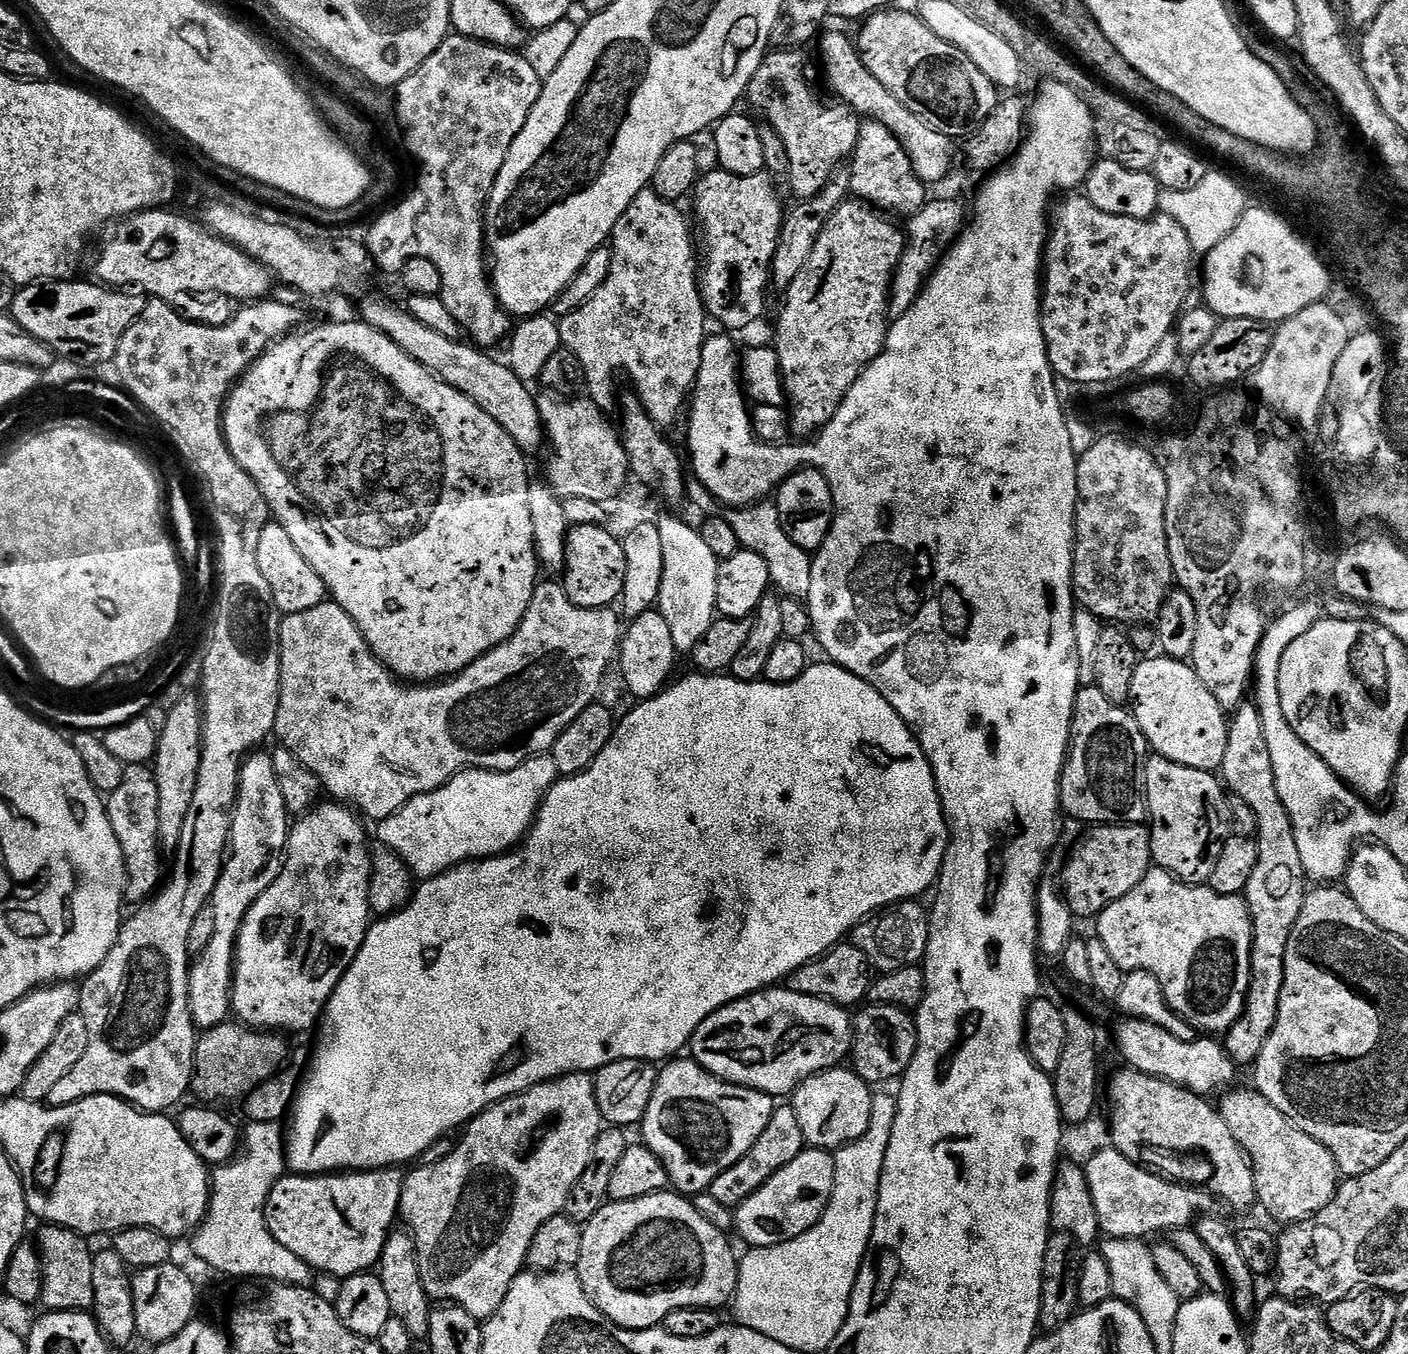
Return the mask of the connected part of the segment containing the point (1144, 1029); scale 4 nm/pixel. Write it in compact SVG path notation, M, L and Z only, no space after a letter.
M1124 1018L1121 1021L1116 1028L1116 1044L1124 1055L1123 1063L1127 1067L1135 1068L1142 1074L1150 1074L1159 1080L1177 1084L1180 1088L1205 1098L1211 1097L1211 1092L1223 1093L1229 1086L1237 1083L1235 1080L1238 1066L1225 1052L1219 1039L1183 1040L1174 1038L1174 1034L1170 1034L1162 1026L1151 1024L1148 1020Z

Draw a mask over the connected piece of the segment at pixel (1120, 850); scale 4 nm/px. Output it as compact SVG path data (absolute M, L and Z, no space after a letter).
M1143 823L1096 826L1089 832L1092 832L1089 836L1079 837L1062 871L1062 895L1076 918L1099 916L1110 902L1118 902L1118 898L1130 894L1154 864L1152 834Z

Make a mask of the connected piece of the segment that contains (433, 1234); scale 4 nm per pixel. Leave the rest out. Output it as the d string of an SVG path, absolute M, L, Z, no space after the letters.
M572 1072L569 1076L559 1076L556 1080L548 1080L544 1084L534 1086L530 1090L521 1092L518 1096L511 1096L486 1111L480 1112L469 1120L463 1129L460 1144L453 1147L452 1152L441 1160L425 1163L425 1168L413 1167L405 1175L402 1186L402 1198L400 1199L400 1216L405 1220L416 1243L416 1257L418 1258L418 1270L422 1278L422 1286L426 1290L429 1301L447 1302L449 1305L466 1310L477 1320L483 1322L492 1316L502 1306L514 1278L525 1271L530 1242L534 1242L534 1234L542 1230L543 1224L550 1222L550 1218L561 1215L564 1204L568 1201L568 1195L572 1188L580 1180L580 1175L586 1170L590 1162L590 1154L594 1150L594 1142L602 1131L602 1117L596 1101L596 1082L591 1075L582 1072Z

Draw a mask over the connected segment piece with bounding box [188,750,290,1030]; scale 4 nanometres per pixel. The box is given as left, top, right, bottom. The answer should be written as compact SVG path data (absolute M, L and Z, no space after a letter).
M253 751L241 763L236 798L230 851L210 901L210 911L214 914L214 934L203 952L191 961L188 970L190 1014L200 1030L216 1028L229 1019L232 1012L232 977L236 967L236 940L240 937L240 928L254 902L258 902L260 895L279 878L288 846L290 814L282 802L282 790L278 790L278 778L274 774L272 757L267 751Z

